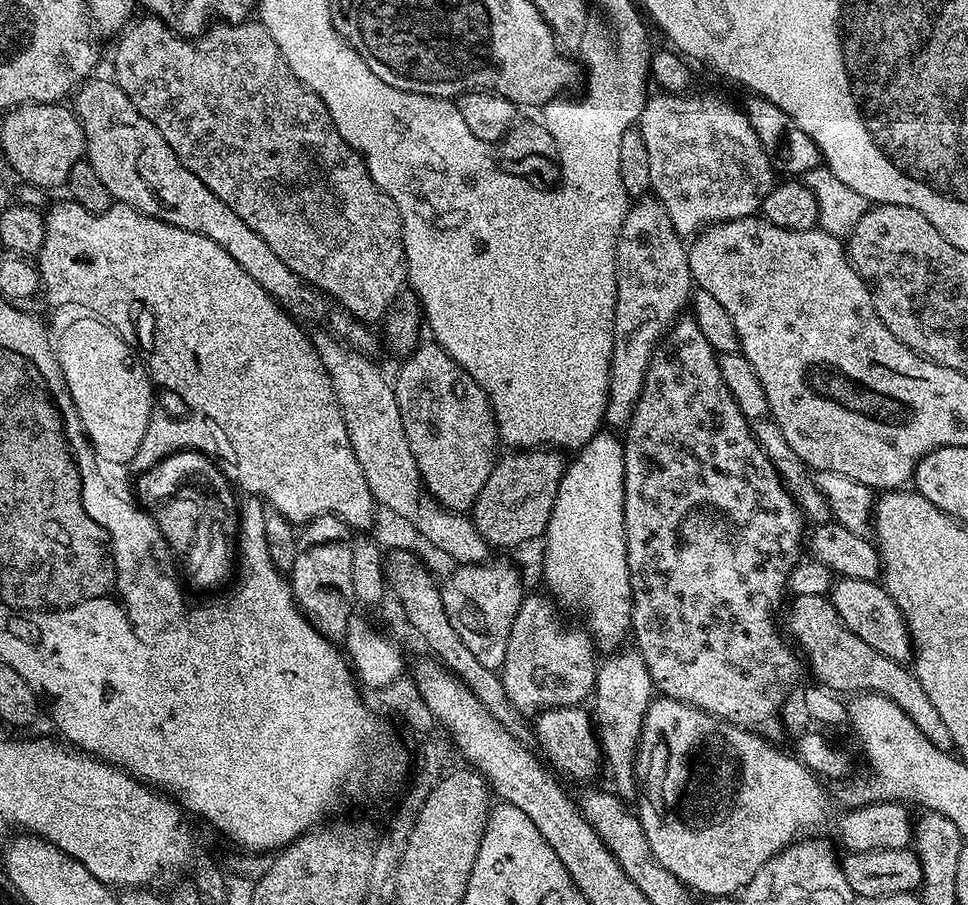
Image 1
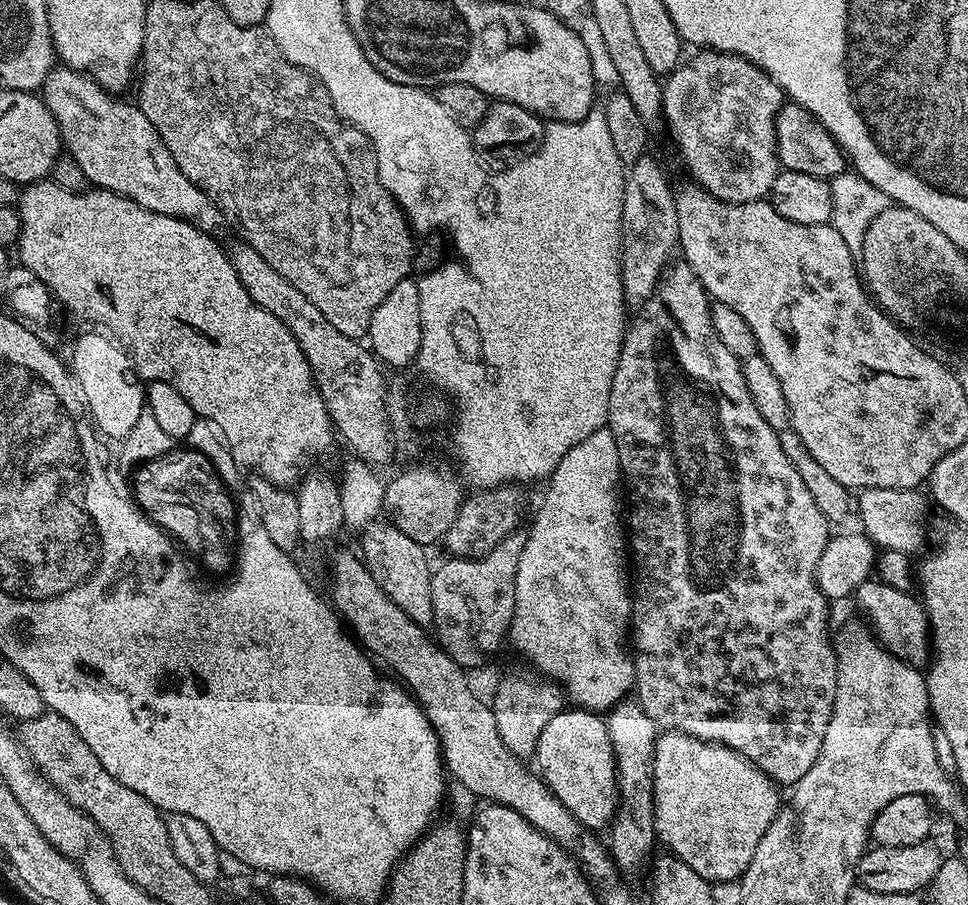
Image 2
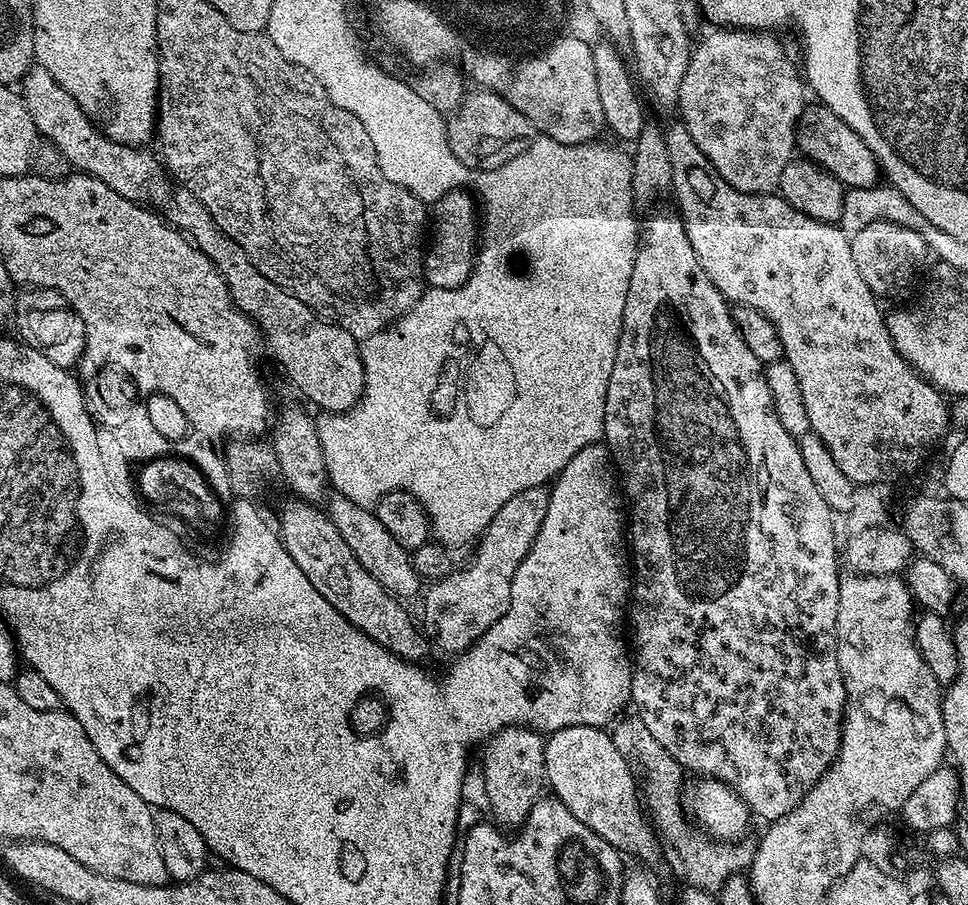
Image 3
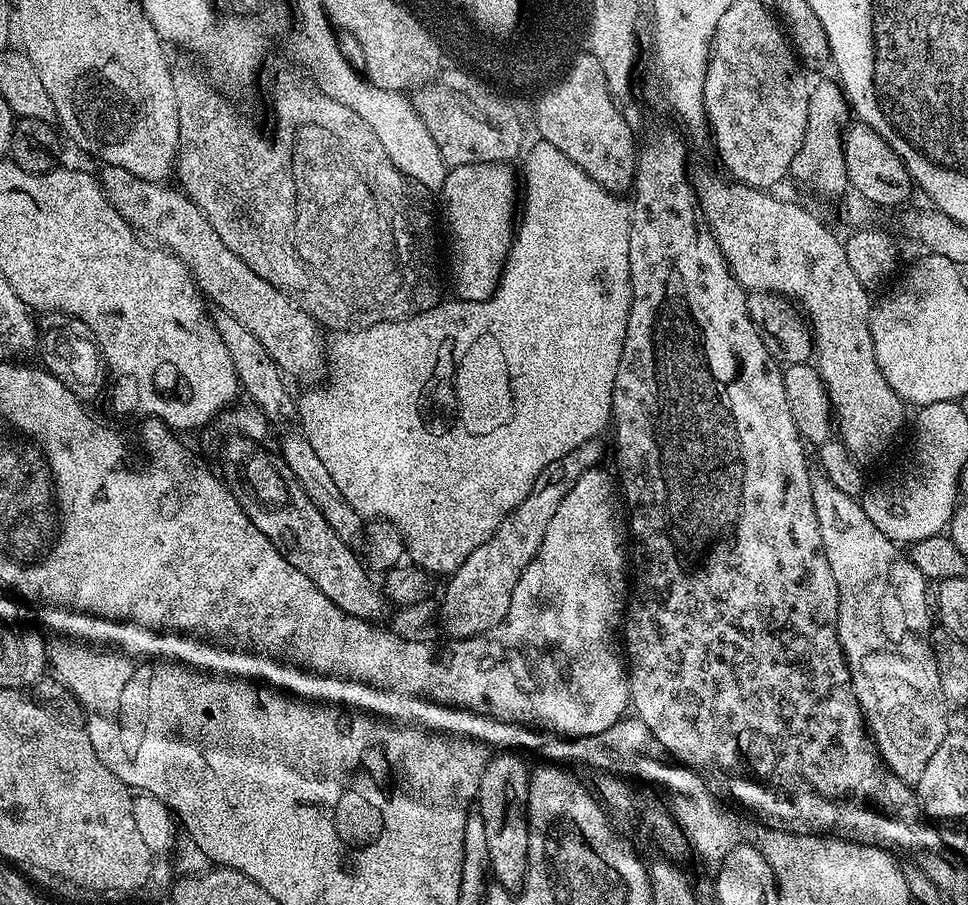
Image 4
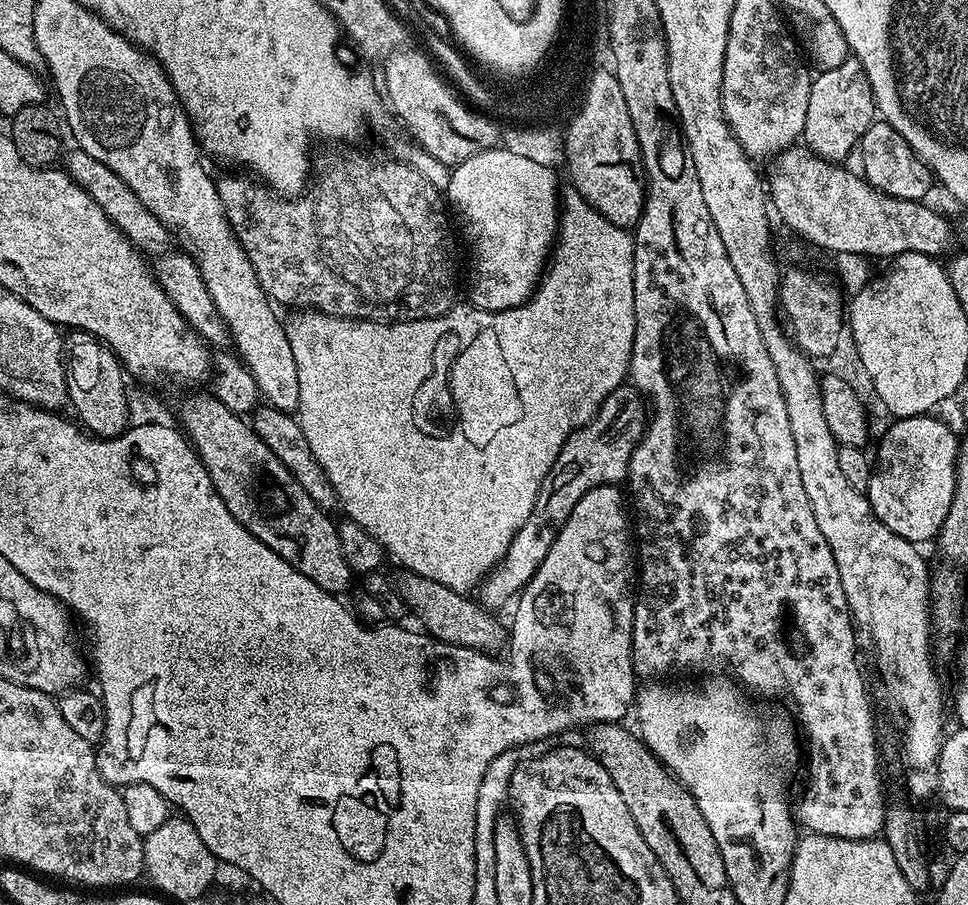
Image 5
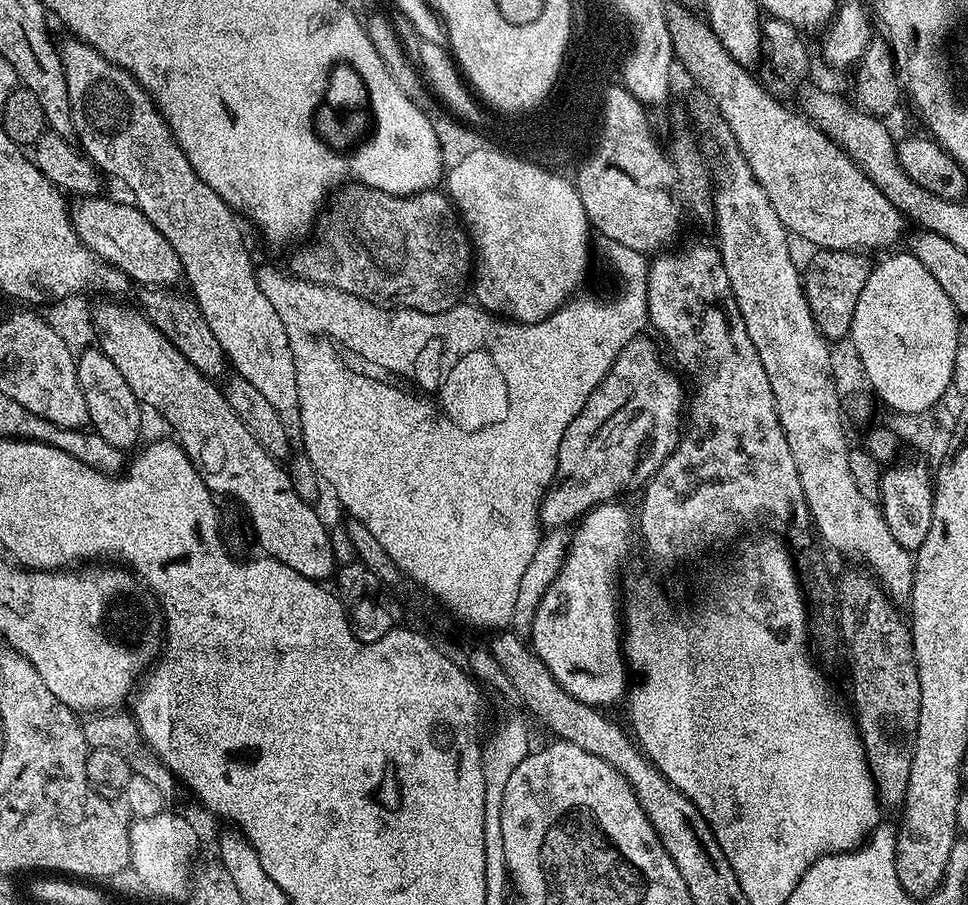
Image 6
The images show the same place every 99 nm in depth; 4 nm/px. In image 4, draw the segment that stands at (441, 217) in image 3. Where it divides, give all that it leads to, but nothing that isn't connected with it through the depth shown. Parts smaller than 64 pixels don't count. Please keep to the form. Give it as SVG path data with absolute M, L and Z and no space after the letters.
M461 162L455 166L449 167L448 173L446 174L446 178L444 179L444 185L442 185L441 188L439 188L439 190L438 190L439 199L440 199L440 196L442 199L444 199L444 216L443 216L443 212L442 212L442 220L443 220L443 223L444 223L444 220L446 223L448 223L448 240L450 243L452 243L452 288L454 291L456 291L453 293L455 293L455 295L457 297L459 297L459 299L462 299L462 300L485 300L486 298L490 298L493 294L495 294L497 288L499 288L499 286L500 286L500 278L501 278L501 275L502 275L502 273L503 273L503 271L508 263L509 252L512 249L512 237L514 235L514 221L517 219L517 216L518 216L518 176L517 176L517 173L515 176L515 174L512 173L511 170L508 168L511 168L511 167L509 167L509 165L507 163L502 163L502 164L465 164L465 163Z

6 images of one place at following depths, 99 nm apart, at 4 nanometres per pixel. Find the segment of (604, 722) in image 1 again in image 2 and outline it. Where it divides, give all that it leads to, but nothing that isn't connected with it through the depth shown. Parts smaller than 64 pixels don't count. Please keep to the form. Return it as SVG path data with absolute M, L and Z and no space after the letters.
M621 702L607 713L610 746L614 746L616 781L620 801L612 818L610 833L612 861L625 877L645 871L652 847L657 847L656 819L654 818L654 784L652 782L652 759L656 749L658 729L656 723L642 710L638 702Z

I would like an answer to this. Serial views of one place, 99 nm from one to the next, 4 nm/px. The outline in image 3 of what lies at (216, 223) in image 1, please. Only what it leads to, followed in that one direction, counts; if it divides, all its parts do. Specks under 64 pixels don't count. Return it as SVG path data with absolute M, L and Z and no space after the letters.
M33 63L24 73L18 91L24 98L26 110L30 110L30 118L34 118L37 133L47 143L58 146L58 150L66 154L76 172L97 176L99 180L106 182L106 186L110 186L110 190L118 190L118 194L122 194L122 198L127 200L144 202L147 196L163 190L161 161L144 152L148 150L143 147L111 140L100 131L82 110L82 106L78 106L78 102L70 98L70 94L66 94L66 90L62 90L62 86L54 82L54 78L50 78L50 70Z

